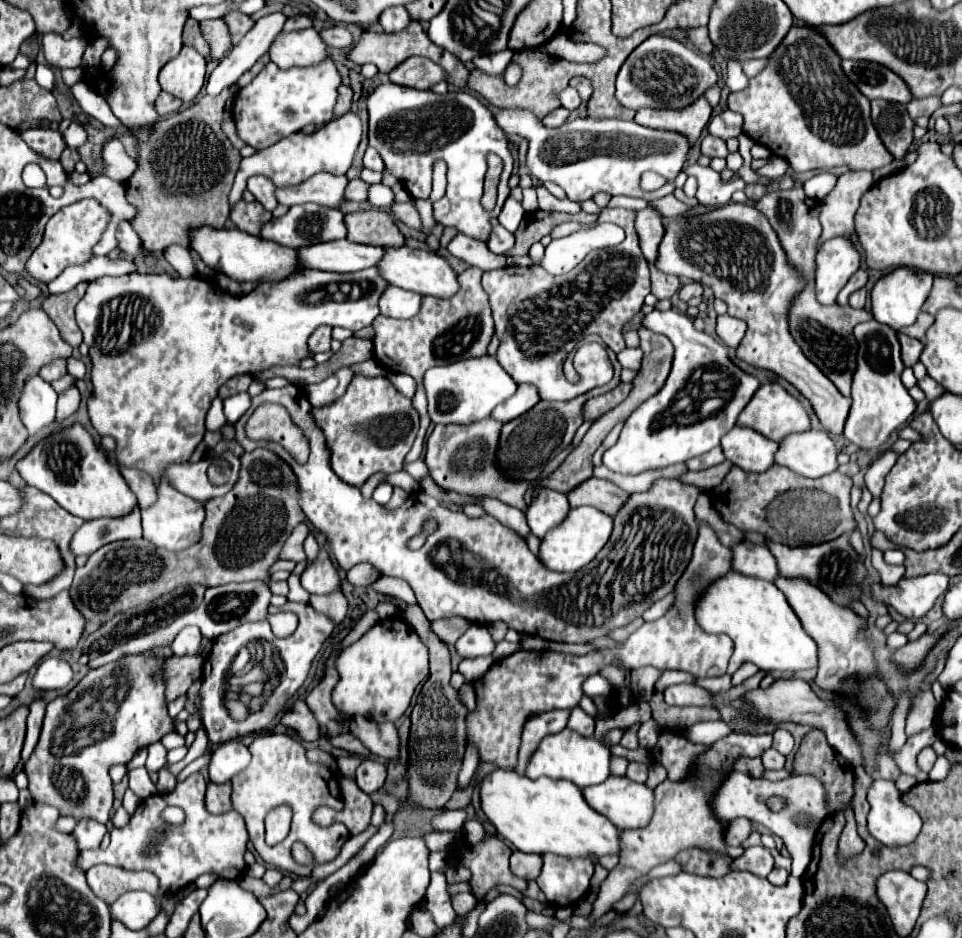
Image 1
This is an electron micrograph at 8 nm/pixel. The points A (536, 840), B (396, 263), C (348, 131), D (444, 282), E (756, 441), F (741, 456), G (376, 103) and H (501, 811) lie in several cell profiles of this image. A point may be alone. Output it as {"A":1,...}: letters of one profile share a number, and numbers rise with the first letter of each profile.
{"A":1,"B":2,"C":3,"D":2,"E":4,"F":4,"G":5,"H":1}

